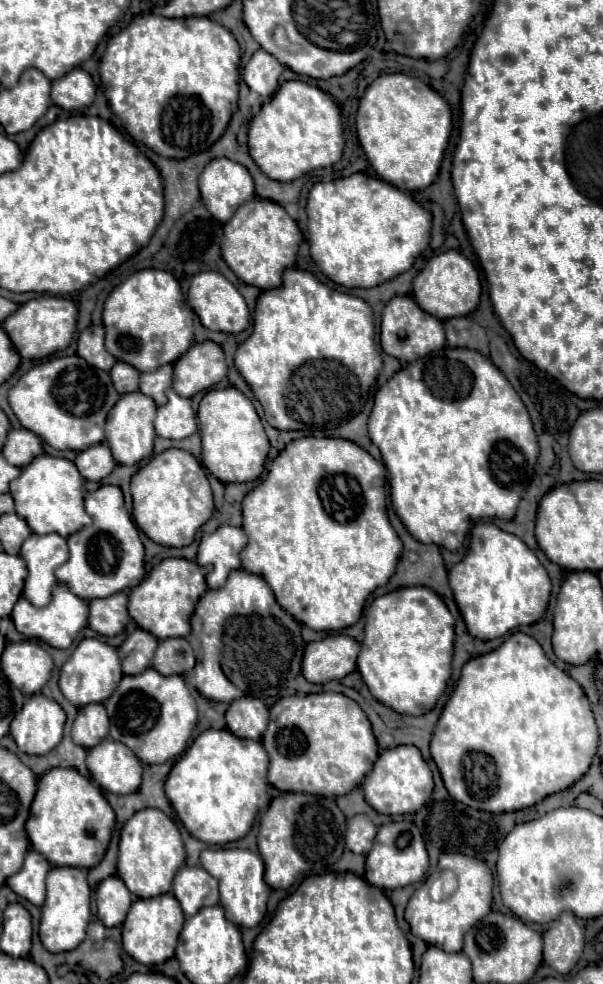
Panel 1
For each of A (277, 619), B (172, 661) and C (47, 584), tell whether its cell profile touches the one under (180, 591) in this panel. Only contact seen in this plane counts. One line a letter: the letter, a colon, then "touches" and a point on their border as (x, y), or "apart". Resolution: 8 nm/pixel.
A: touches (193, 612)
B: touches (172, 637)
C: apart

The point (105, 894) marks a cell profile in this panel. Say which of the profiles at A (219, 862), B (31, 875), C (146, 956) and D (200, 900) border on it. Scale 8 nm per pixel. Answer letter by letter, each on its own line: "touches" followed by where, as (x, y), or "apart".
A: apart
B: apart
C: touches (127, 912)
D: apart

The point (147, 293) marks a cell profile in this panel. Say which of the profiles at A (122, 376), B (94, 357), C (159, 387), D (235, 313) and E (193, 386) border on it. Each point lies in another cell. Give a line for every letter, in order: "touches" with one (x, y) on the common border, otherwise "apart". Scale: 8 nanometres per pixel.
A: touches (131, 366)
B: touches (105, 345)
C: touches (157, 368)
D: touches (189, 305)
E: touches (184, 352)

